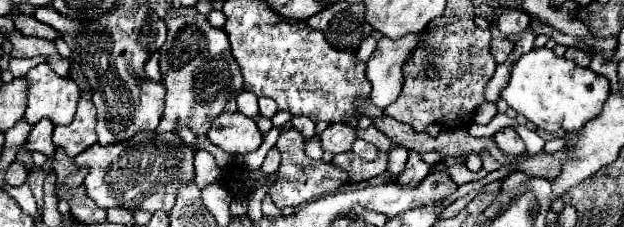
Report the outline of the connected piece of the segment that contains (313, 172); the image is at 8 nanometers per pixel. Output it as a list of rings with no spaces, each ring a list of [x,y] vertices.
[[[296,129],[282,131],[276,147],[282,153],[282,163],[280,163],[280,169],[278,169],[278,179],[270,187],[268,195],[272,197],[272,201],[274,201],[274,205],[278,209],[282,209],[282,207],[302,207],[310,199],[330,195],[334,191],[340,191],[346,185],[346,181],[348,181],[346,171],[342,171],[340,167],[336,167],[332,163],[312,161],[312,159],[306,157],[306,153],[304,153],[304,137]]]

